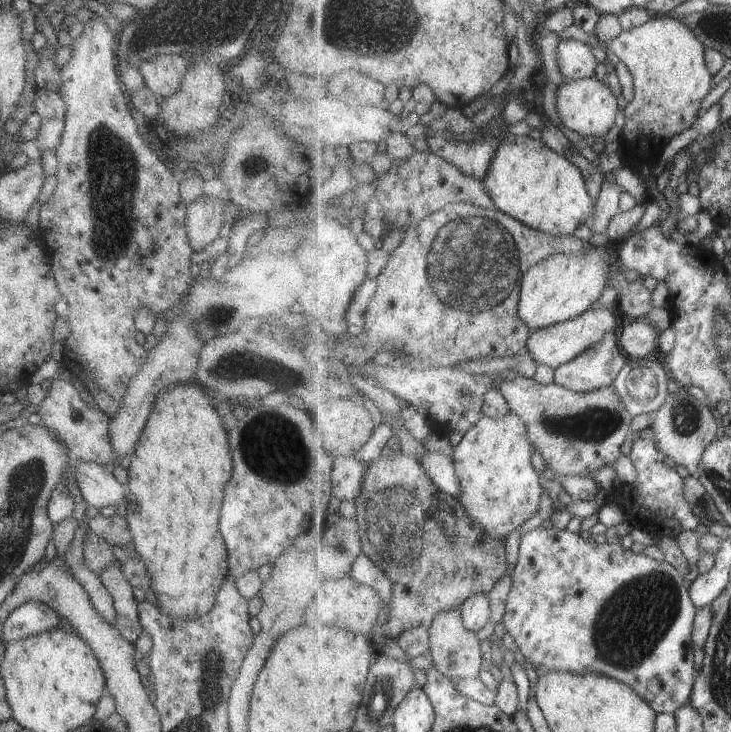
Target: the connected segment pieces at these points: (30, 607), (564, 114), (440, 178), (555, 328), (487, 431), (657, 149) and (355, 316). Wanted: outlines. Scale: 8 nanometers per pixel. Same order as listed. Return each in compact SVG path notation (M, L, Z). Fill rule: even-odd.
M27 601L12 610L2 622L2 642L21 640L58 626L58 614L39 601Z
M596 75L582 79L566 80L557 90L557 111L561 124L577 132L581 137L604 137L615 126L617 116L617 95L613 89Z
M417 152L408 161L392 161L385 177L377 183L375 196L383 208L385 222L392 222L401 232L416 227L424 218L447 205L470 202L495 209L495 201L483 186L482 179L463 174L458 166L429 152Z
M589 309L577 318L534 330L528 338L527 350L537 363L545 363L553 368L559 368L572 358L578 357L593 344L597 344L608 332L620 332L624 321L623 318L613 316L607 310Z
M510 410L500 419L483 417L473 425L454 447L453 458L457 476L460 478L461 494L458 500L469 518L475 521L491 539L505 539L513 530L525 524L539 512L539 502L543 496L543 486L539 482L540 474L533 468L531 458L535 448L530 441L528 428L523 419Z
M661 14L653 15L645 24L623 31L615 40L610 43L603 42L595 34L588 35L583 32L578 22L565 30L563 36L569 40L588 44L593 50L604 48L612 51L619 60L623 61L634 78L634 97L623 109L625 112L625 124L621 128L619 138L619 154L622 158L622 165L634 170L635 174L643 175L649 167L654 167L659 162L659 156L663 147L669 144L669 140L675 134L681 134L683 130L691 128L693 122L700 115L701 102L713 88L713 76L709 72L706 59L707 48L704 42L695 34L695 31L681 18L663 17Z
M367 277L354 292L346 316L348 322L347 338L360 335L366 327L366 312L371 299L378 293L378 280Z

